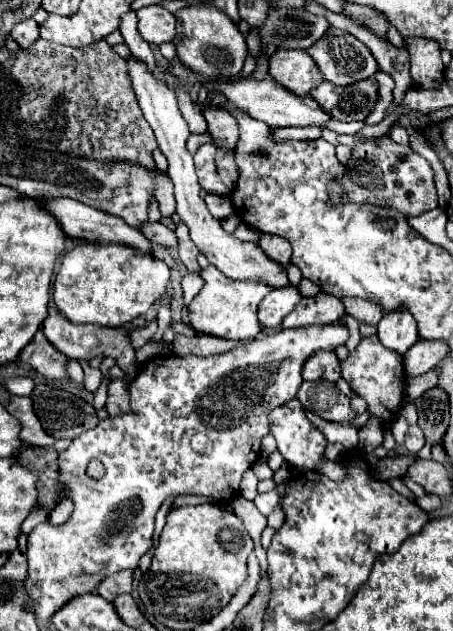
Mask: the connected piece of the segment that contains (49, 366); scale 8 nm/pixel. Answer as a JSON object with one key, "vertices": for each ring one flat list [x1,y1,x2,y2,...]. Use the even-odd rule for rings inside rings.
{"vertices":[[38,330,32,338,32,344,24,348,20,360,30,364,38,374,50,380,64,380,68,378,68,356,64,356,56,346,52,346,46,336]]}

